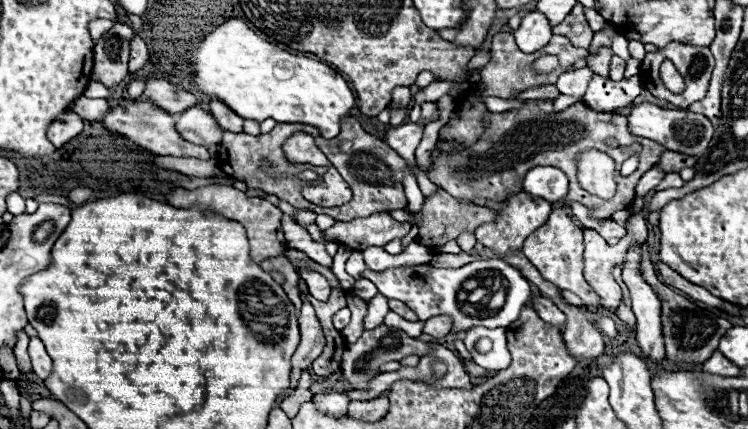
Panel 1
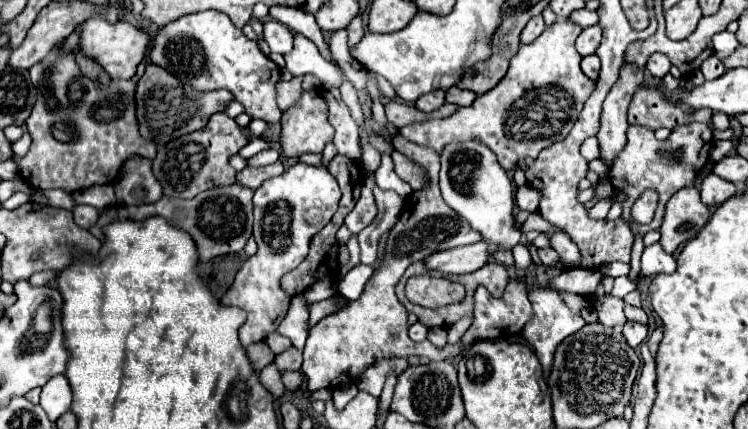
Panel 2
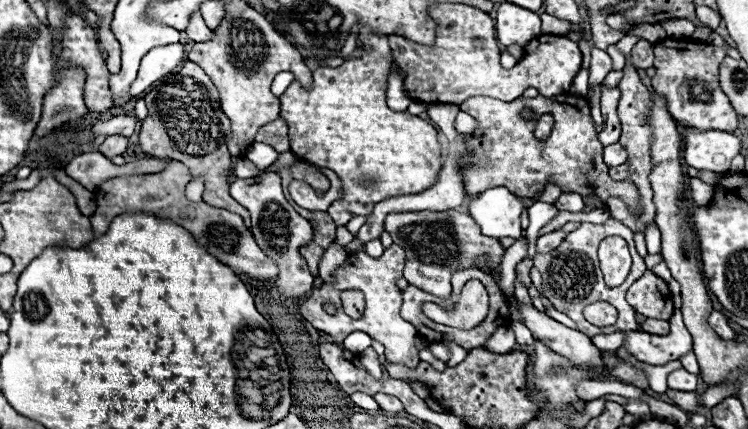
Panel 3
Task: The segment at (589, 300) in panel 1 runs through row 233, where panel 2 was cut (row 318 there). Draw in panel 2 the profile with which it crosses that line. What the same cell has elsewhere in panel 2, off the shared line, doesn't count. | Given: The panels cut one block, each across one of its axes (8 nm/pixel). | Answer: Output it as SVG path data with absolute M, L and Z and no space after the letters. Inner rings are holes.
M540 288L538 290L532 290L530 292L530 302L532 302L532 308L534 308L534 316L524 326L522 334L532 344L534 352L536 352L540 364L542 364L542 374L544 374L544 378L548 378L550 376L550 368L552 368L552 362L554 362L554 352L556 352L558 344L564 338L568 338L574 332L578 332L586 322L584 322L584 318L580 314L574 314L572 310L568 310L564 306L564 302L560 300L560 296L556 292L552 292L552 290L540 290Z

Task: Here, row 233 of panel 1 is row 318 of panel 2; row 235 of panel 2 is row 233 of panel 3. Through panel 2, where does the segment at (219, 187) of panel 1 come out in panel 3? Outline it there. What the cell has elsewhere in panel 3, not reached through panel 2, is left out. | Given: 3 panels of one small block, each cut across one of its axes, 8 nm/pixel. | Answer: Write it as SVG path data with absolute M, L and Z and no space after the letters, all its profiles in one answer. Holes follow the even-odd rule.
M268 172L268 174L256 176L256 178L234 180L230 184L230 194L234 196L234 200L238 204L242 204L244 208L250 210L252 234L254 234L258 246L262 248L262 252L266 256L270 256L278 266L278 274L274 278L272 292L278 292L280 298L284 298L284 300L294 300L294 298L308 294L312 290L314 278L308 272L308 264L306 264L306 258L300 254L300 248L314 240L314 228L284 198L280 176L276 172Z

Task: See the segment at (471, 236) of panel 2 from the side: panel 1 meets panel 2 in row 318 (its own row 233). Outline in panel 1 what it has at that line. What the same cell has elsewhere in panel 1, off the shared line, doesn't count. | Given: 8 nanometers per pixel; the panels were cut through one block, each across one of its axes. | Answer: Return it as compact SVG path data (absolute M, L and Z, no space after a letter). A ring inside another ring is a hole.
M388 212L354 218L350 222L336 222L322 234L328 240L346 244L350 250L364 250L368 246L384 246L394 238L404 238L410 232L408 222L394 220Z

